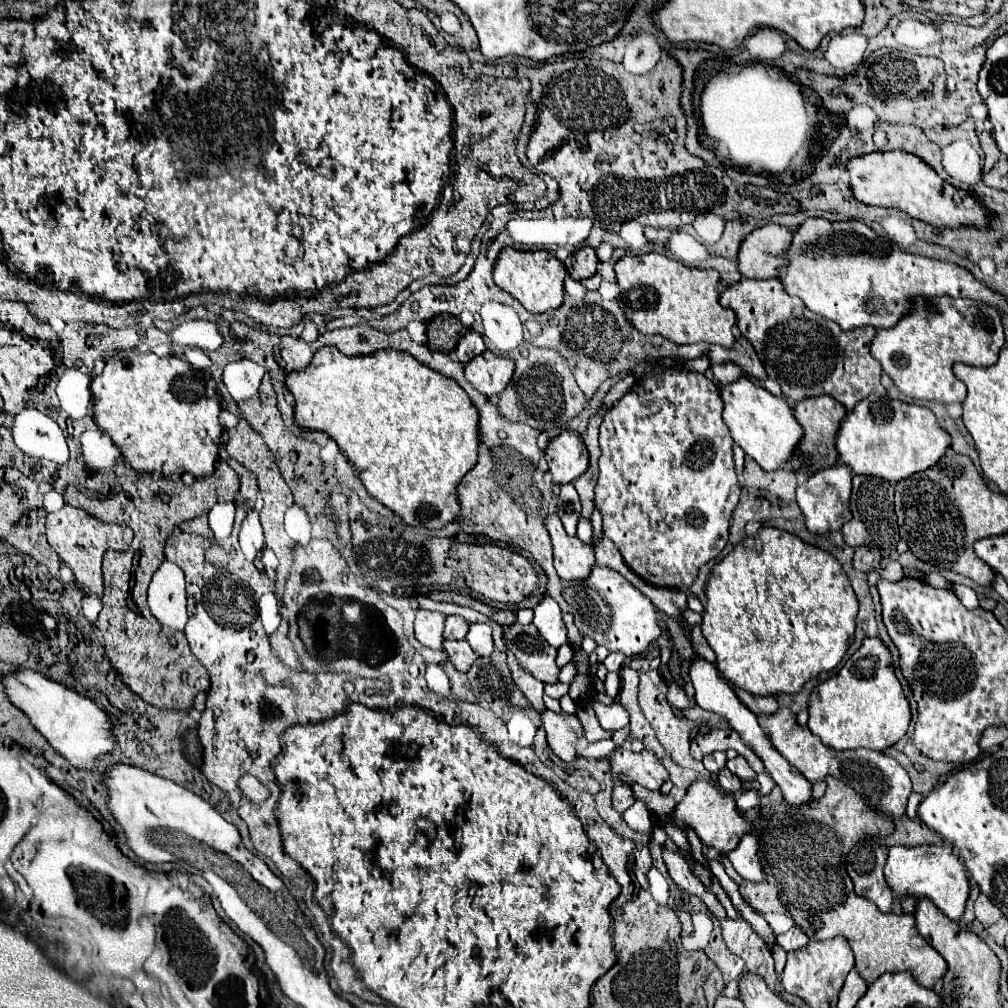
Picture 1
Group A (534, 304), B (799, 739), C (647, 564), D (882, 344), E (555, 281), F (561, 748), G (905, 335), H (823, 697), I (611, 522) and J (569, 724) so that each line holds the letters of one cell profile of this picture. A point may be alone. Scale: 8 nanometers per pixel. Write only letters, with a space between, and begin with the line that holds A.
A E
B
C I
D G
F J
H

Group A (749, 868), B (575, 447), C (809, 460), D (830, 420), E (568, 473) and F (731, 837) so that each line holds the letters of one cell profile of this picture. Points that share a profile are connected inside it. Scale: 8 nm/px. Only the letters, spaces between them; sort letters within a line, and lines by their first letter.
A
B E
C D
F

